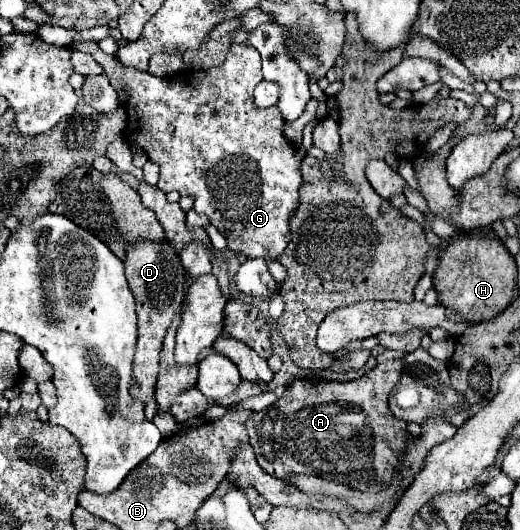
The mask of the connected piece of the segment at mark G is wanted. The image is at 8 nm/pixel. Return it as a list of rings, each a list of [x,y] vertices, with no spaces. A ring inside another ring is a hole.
[[[96,41],[72,43],[82,53],[92,55],[102,67],[118,93],[124,93],[122,105],[128,115],[126,135],[136,133],[136,145],[142,147],[150,161],[160,165],[158,187],[164,193],[178,191],[194,197],[194,211],[204,213],[210,223],[228,239],[228,249],[246,257],[278,259],[290,241],[290,215],[298,207],[298,189],[302,183],[300,161],[292,143],[282,133],[282,113],[278,107],[260,109],[252,101],[254,87],[262,81],[260,55],[252,45],[232,45],[222,65],[206,71],[188,71],[168,79],[158,79],[148,71],[126,67],[118,57],[106,55]]]

